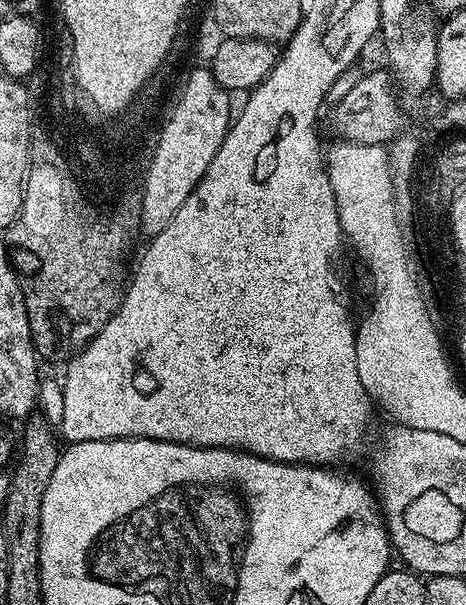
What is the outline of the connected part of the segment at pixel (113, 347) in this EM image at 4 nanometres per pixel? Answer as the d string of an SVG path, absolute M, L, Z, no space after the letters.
M286 43L284 50L279 54L277 63L270 71L269 75L253 88L245 96L246 104L242 107L242 112L237 112L236 118L231 122L226 140L220 145L219 151L215 155L215 159L208 165L208 169L202 174L202 179L191 190L190 196L184 201L184 205L180 205L178 214L168 227L162 228L153 236L154 240L146 247L146 252L142 255L142 260L136 264L134 272L134 280L132 281L132 290L125 293L118 312L108 322L104 328L98 331L92 339L91 343L75 357L70 363L70 368L66 371L66 385L61 388L62 401L60 413L62 413L62 431L69 438L69 442L83 443L89 439L112 439L115 441L127 441L126 439L159 439L162 443L183 443L186 449L191 447L232 447L240 451L248 451L252 455L259 455L265 459L275 459L277 463L305 463L312 465L317 471L322 471L322 475L330 475L330 479L338 479L338 483L342 483L342 487L346 487L346 483L358 483L358 487L362 487L362 491L372 493L378 491L384 505L394 507L394 499L402 499L402 495L394 495L394 467L398 467L398 459L402 459L402 455L406 455L406 447L410 447L410 443L414 443L414 439L445 439L446 435L436 433L436 431L420 430L412 428L406 424L398 422L399 414L395 409L397 394L393 391L385 391L382 400L376 403L378 413L369 413L368 403L369 396L364 388L360 386L359 381L350 378L350 375L359 375L358 361L360 358L360 347L358 344L358 333L356 330L356 321L352 319L350 311L350 299L346 285L342 279L341 273L336 269L334 261L344 249L344 236L339 221L337 211L335 193L329 179L329 173L326 169L324 148L321 144L320 132L316 129L316 121L318 119L318 110L322 107L322 98L330 91L330 86L339 82L339 77L330 69L326 55L318 55L318 59L314 59L314 63L302 63L302 55L298 55L298 51L294 51L294 47Z

